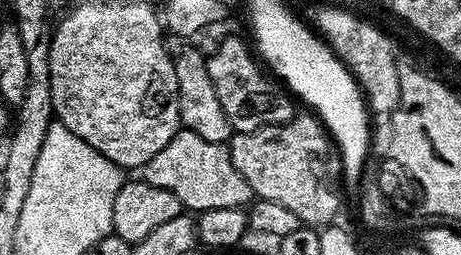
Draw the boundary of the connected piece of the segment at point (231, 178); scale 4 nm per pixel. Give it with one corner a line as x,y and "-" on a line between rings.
179,128
168,147
164,147
164,151
156,151
150,162
141,166
140,173
148,183
152,183
152,187
172,191
190,211
216,207
240,209
249,206
252,201
248,183
244,175
236,171
229,148
223,143
208,143
208,139
200,139
200,135
187,129

